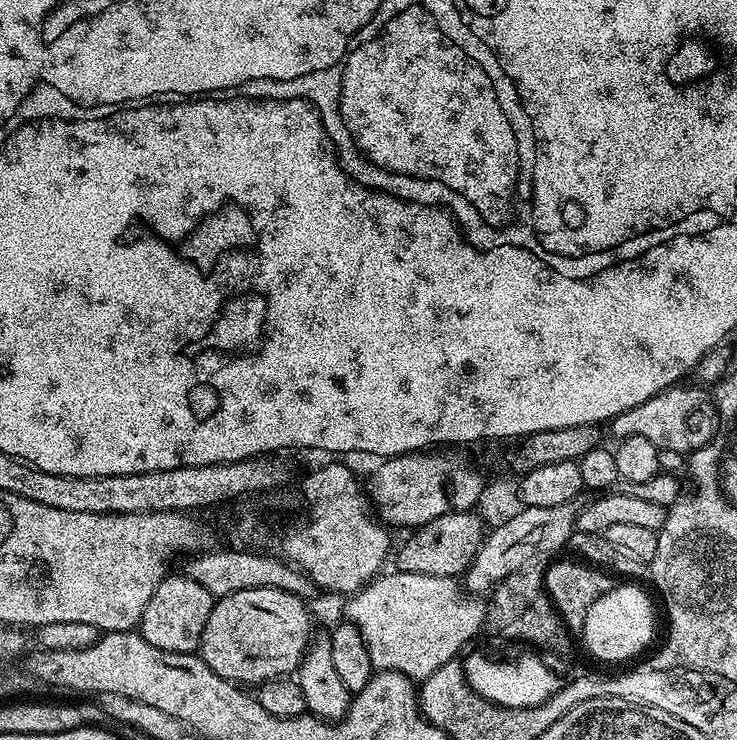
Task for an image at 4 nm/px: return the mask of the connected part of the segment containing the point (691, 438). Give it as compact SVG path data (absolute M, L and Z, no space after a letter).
M680 387L667 388L665 392L660 392L654 398L614 417L610 422L613 441L619 442L631 436L646 438L650 442L654 442L654 446L665 453L691 454L699 448L705 447L713 439L712 420L708 416L704 416L700 420L700 408L696 405L700 400L699 394L692 388Z

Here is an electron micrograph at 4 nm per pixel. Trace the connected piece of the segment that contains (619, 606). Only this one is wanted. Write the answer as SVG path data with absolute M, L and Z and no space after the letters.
M617 583L590 610L586 610L584 619L584 648L596 660L605 660L608 664L616 664L619 660L628 660L636 656L652 640L652 631L656 628L656 616L652 613L653 597L639 588L639 583Z

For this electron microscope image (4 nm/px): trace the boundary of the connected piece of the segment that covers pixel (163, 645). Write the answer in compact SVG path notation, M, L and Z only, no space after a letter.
M165 575L164 580L158 582L158 590L154 590L150 602L146 602L146 610L142 610L138 631L150 646L158 646L158 650L196 652L202 642L202 630L206 630L206 618L210 618L214 598L210 590L198 586L194 578L172 575Z

